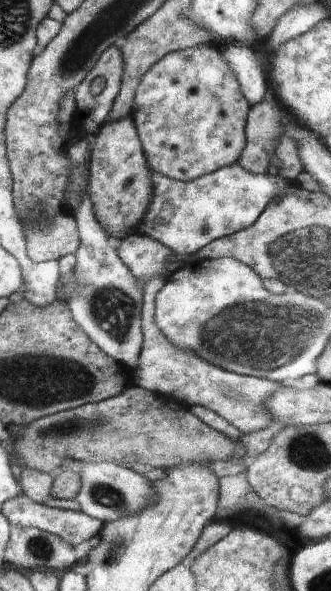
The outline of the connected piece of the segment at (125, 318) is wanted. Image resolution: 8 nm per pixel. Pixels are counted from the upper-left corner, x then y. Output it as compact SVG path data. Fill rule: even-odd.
M83 137L73 142L67 150L68 158L76 167L86 167L86 181L84 189L78 197L78 207L72 216L75 218L80 234L80 245L75 257L74 275L82 279L84 289L72 293L68 297L67 306L76 325L112 359L126 367L136 367L143 346L143 333L141 326L141 309L143 306L143 289L138 281L130 275L130 269L120 261L116 244L110 238L108 229L104 229L96 215L94 205L88 195L88 178L90 169L90 139Z

